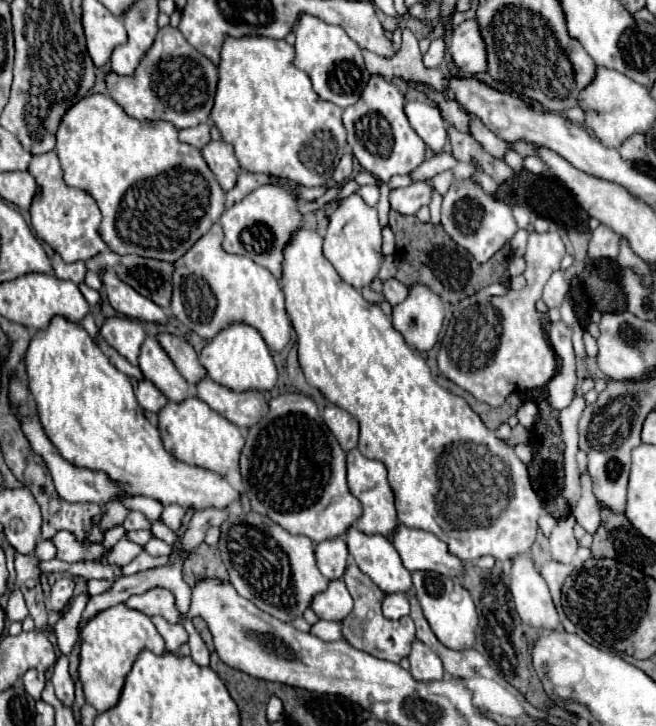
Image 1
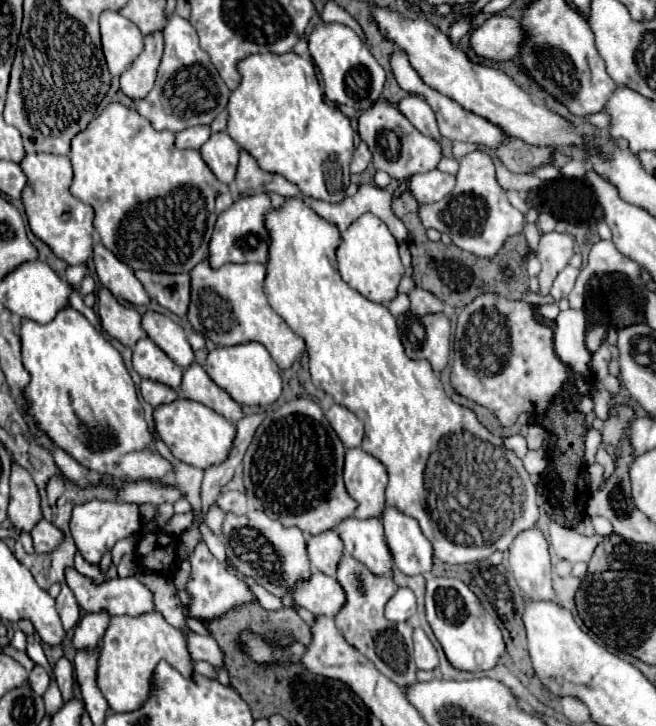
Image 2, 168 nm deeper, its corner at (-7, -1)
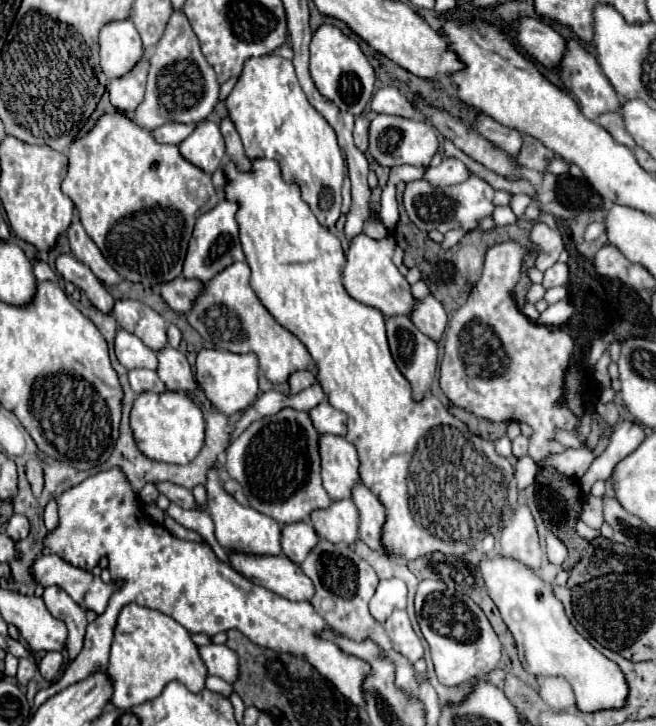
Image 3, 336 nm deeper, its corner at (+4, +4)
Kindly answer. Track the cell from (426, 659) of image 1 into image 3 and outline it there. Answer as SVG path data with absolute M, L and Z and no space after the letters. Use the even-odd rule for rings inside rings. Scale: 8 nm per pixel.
M395 611L387 621L385 621L385 629L389 633L389 637L393 639L393 643L397 645L397 649L409 657L413 663L417 659L423 657L423 643L417 637L417 633L411 627L411 621L407 617L407 611Z

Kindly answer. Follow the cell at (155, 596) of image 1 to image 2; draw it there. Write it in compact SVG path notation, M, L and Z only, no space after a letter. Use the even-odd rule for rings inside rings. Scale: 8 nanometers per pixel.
M66 568L66 584L70 586L70 590L76 594L80 608L84 608L86 612L100 612L106 610L110 616L140 616L146 612L154 610L154 600L152 600L152 592L140 582L136 580L136 576L128 576L128 578L112 578L112 580L104 580L104 582L94 582L92 578L80 574L76 568Z

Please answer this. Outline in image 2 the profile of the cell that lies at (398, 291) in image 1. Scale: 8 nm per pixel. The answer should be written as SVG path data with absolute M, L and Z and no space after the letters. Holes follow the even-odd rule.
M416 288L416 290L412 290L408 296L410 296L410 302L412 302L410 310L412 310L416 316L446 312L446 304L440 302L436 296L432 296L432 292L428 292L428 290Z

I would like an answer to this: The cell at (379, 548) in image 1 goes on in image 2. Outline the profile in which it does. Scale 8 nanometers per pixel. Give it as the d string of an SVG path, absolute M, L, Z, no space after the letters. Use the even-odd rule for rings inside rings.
M350 516L334 530L342 538L348 554L356 556L356 560L364 560L364 564L368 564L368 568L378 576L392 574L392 554L384 544L384 528L380 528L378 518L358 520Z

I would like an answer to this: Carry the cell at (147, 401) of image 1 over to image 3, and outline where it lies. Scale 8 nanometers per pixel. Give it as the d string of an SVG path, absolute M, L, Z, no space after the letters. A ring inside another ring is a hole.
M151 369L129 371L129 383L131 383L131 389L135 391L135 395L145 393L145 391L151 391L151 393L163 393L165 391L165 385L161 383L159 375Z

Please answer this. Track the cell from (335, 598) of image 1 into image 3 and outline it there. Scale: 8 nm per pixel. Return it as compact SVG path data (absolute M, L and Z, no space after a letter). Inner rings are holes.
M233 553L229 559L233 569L239 571L243 577L289 601L313 599L313 581L289 557L255 557Z

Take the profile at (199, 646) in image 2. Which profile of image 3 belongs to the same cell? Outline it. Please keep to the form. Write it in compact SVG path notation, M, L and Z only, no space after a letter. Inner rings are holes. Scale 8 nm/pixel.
M213 643L201 645L199 655L201 655L209 675L217 675L227 683L233 683L237 679L237 673L239 673L237 655L227 645L213 645Z

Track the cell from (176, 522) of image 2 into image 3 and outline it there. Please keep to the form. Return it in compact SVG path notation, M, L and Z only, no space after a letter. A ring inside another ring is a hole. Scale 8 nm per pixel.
M171 503L169 509L167 509L167 513L169 513L177 523L181 523L183 527L197 531L197 533L211 545L211 549L215 551L215 555L217 555L223 563L231 565L227 551L217 543L217 539L215 539L215 535L213 535L213 521L209 519L209 515L207 515L205 511L183 509L183 507L177 507L175 503Z

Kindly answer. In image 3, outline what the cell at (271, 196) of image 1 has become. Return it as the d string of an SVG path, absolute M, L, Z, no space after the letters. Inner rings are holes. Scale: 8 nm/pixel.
M223 199L211 211L203 213L197 219L193 237L189 241L189 251L187 251L187 257L185 257L185 265L183 265L183 277L209 281L213 275L217 275L227 265L231 265L235 261L245 261L241 241L239 241L239 225L235 221L237 209L239 209L239 205L235 201Z

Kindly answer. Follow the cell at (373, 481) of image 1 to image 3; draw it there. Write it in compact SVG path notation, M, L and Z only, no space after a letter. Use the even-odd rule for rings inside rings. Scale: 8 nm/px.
M321 435L321 477L323 487L333 501L351 499L353 483L359 483L359 455L357 449L343 437Z

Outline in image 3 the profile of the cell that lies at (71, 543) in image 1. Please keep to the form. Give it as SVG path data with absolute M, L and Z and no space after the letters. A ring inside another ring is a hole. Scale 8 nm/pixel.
M13 515L7 523L5 535L9 535L13 541L21 541L29 535L29 519L25 519L25 515Z

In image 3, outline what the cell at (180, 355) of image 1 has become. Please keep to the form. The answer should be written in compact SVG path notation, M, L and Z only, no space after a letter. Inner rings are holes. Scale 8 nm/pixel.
M129 299L117 301L113 317L119 321L121 329L137 335L149 349L161 351L161 347L167 347L167 323L149 305Z

